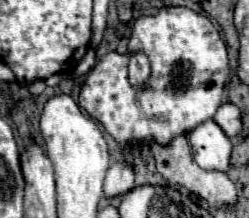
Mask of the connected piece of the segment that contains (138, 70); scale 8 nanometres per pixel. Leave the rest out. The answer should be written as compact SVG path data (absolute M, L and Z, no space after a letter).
M142 52L134 54L134 58L130 60L130 80L132 80L132 84L134 86L144 86L148 76L150 76L150 62L148 62L148 58Z

